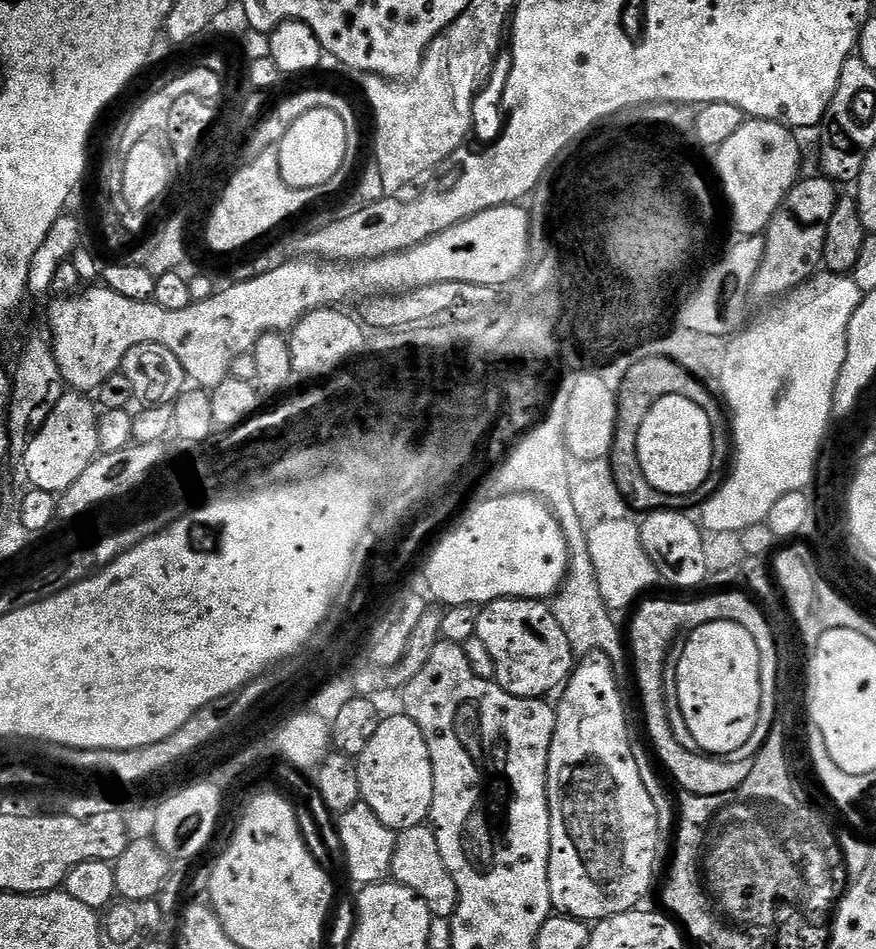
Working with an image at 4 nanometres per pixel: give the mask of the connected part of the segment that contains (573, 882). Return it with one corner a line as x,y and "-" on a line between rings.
585,652
579,657
559,693
560,701
555,701
556,721
554,722
554,738
550,742
548,755
548,809
550,810
550,898
553,909
565,916
573,916
585,922
599,922
633,911
636,904
652,888
652,875
656,872
656,855
660,852
660,831
662,825
658,818
658,810
654,806
654,798
646,790
640,773
640,760
632,749
632,740
628,737
628,716
624,713
624,696
620,693
620,684
616,681
616,668
613,657
606,652

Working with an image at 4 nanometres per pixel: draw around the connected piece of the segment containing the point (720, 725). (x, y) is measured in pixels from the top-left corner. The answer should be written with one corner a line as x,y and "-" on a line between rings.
715,620
700,628
691,629
683,641
684,649
678,652
677,698
686,726
694,736
699,751
717,758
731,757
750,741
758,726
762,690
765,681
760,679
760,655
758,646
740,623
734,620

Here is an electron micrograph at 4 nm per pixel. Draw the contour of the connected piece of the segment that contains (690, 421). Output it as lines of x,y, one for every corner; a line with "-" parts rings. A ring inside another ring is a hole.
662,396
648,409
636,439
638,462
648,484
666,496
692,496
712,469
712,427
710,418
690,398

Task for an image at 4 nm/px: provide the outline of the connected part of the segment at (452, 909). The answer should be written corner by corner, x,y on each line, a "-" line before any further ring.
427,823
410,826
410,830
397,832
390,876
395,883
414,890
414,894
418,894
422,902
426,902
426,906
437,921
447,921
456,912
460,894
456,876
448,869
448,864
444,861
444,852
440,848
443,848
442,841
437,838
435,828

